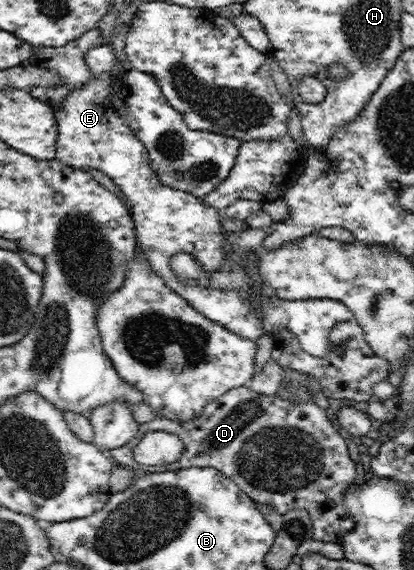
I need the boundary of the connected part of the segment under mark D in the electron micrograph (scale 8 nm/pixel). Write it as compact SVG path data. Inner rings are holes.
M249 385L234 387L215 401L207 403L201 415L191 421L181 422L156 415L151 421L140 424L136 436L125 445L110 449L110 455L120 465L135 469L137 477L144 476L150 471L159 473L167 469L177 471L193 466L214 467L235 481L239 489L253 501L273 505L281 515L290 509L305 508L314 525L313 539L317 541L342 545L343 535L354 526L354 520L348 515L344 506L344 495L354 487L353 480L357 476L357 469L347 451L346 440L339 434L335 425L331 424L325 410L317 406L313 400L297 402L297 400L281 398L280 393L275 396L257 393ZM151 431L171 432L173 435L178 435L183 442L183 453L170 463L169 467L167 464L146 466L134 460L135 446Z

